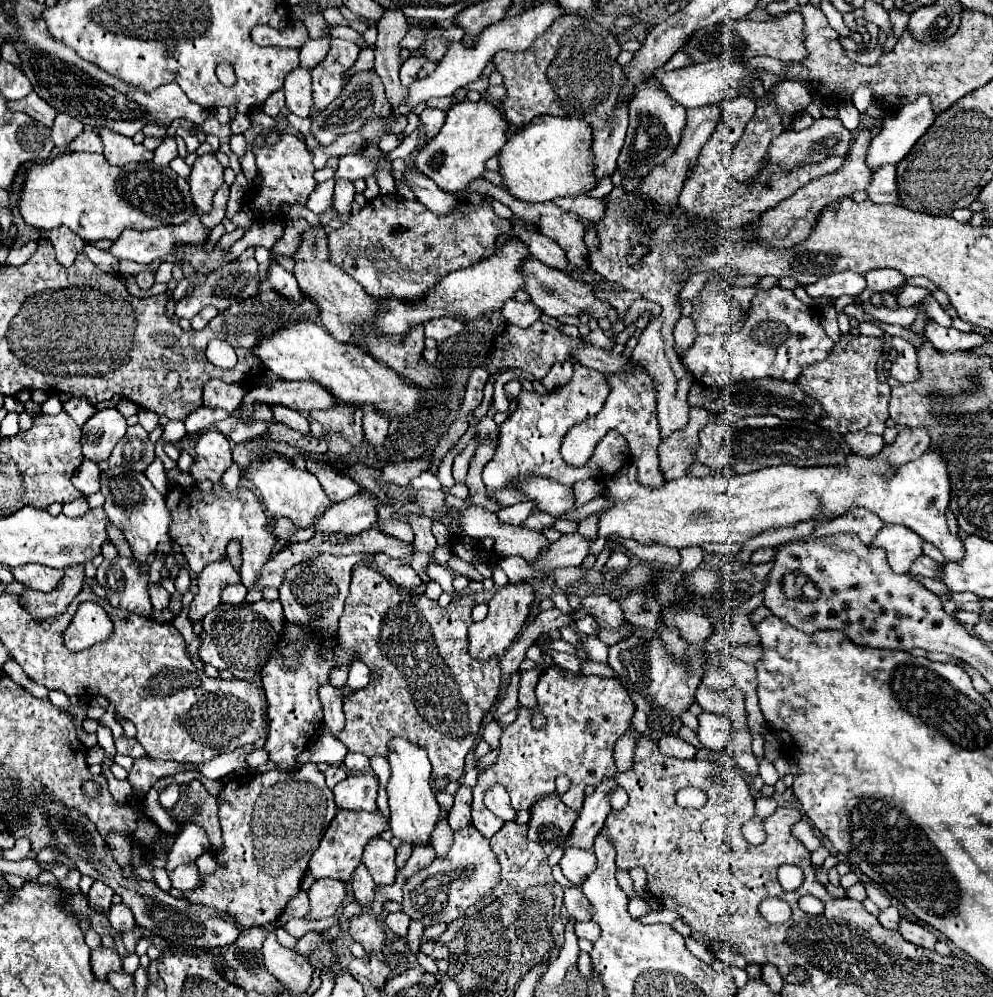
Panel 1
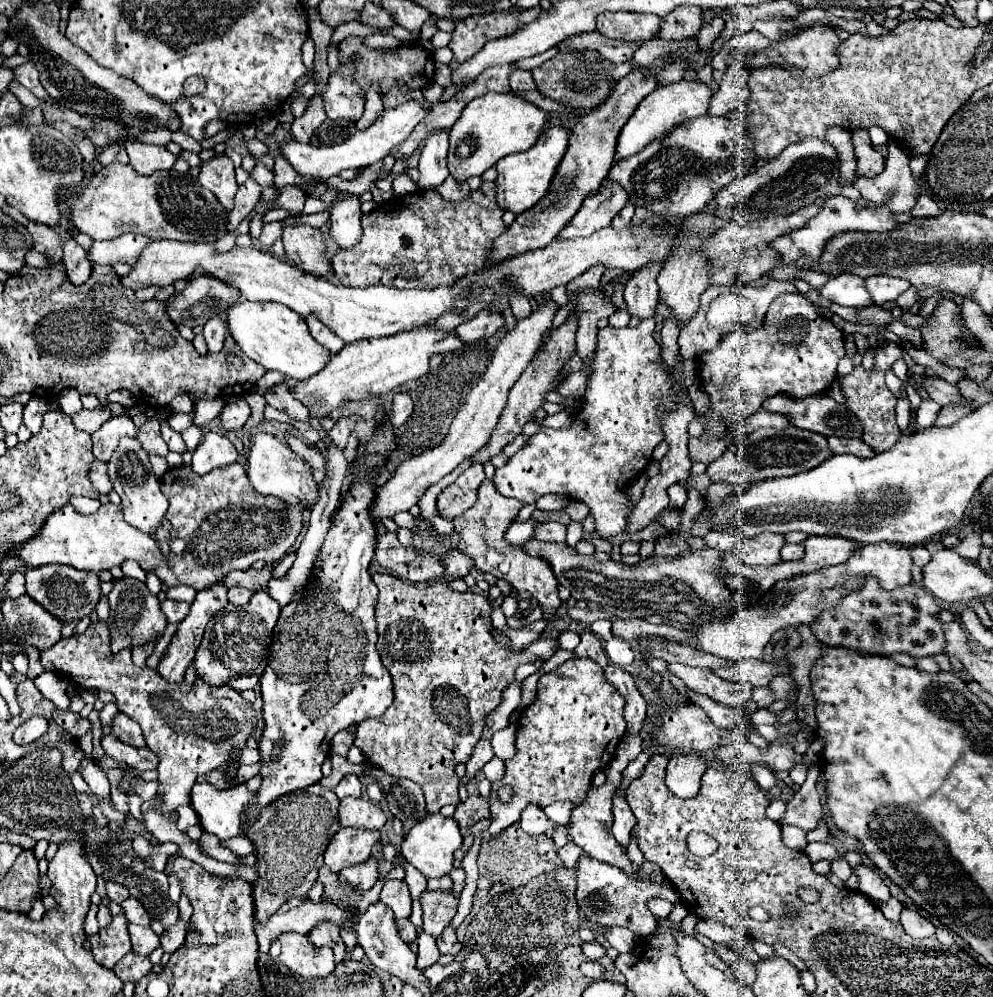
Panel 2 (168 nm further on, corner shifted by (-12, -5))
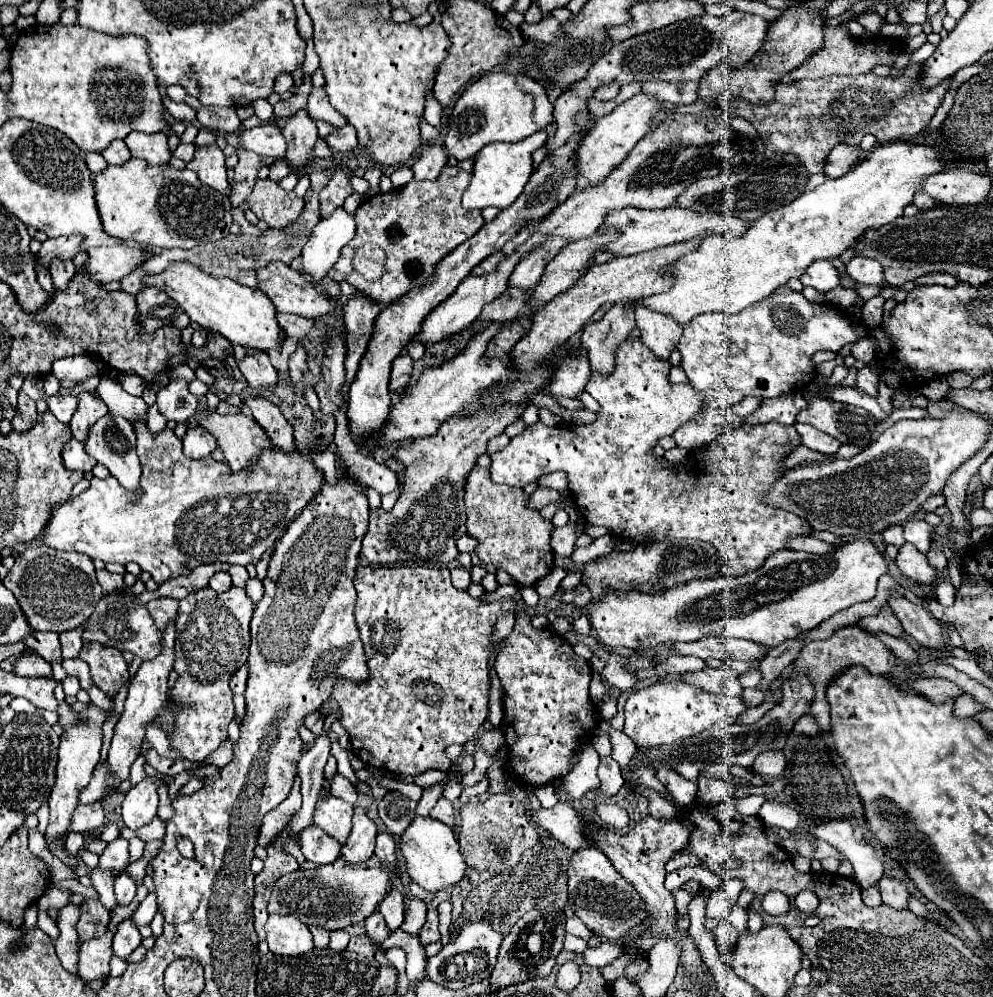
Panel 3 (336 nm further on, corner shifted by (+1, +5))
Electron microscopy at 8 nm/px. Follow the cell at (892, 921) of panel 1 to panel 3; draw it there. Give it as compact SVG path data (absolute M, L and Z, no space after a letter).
M870 885L870 889L862 889L862 899L868 907L878 907L882 901L880 901L880 889L878 885Z

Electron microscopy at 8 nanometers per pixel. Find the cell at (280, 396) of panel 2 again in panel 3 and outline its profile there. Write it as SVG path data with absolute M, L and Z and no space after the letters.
M248 351L248 357L238 363L238 369L246 377L248 385L258 389L258 387L268 387L274 389L278 383L278 371L272 367L270 357L262 351Z

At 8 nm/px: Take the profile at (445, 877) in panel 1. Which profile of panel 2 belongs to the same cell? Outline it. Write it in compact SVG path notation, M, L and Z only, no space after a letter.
M423 891L419 897L423 909L423 931L439 937L457 913L457 901L451 891Z

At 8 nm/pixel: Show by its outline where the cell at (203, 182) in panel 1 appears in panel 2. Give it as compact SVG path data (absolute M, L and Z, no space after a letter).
M227 155L213 157L201 165L199 181L203 187L215 193L215 197L223 203L227 211L233 207L233 197L237 193L237 181L235 181L235 169L233 161Z

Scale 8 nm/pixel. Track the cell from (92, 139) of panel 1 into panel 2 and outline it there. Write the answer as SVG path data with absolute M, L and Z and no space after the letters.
M115 143L115 147L105 147L99 155L97 155L99 165L109 165L109 163L129 163L127 151L121 143Z

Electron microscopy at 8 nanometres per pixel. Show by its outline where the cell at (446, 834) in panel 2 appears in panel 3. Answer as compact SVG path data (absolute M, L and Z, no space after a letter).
M416 817L402 833L398 849L406 859L406 873L410 875L410 879L430 893L436 893L446 885L456 885L464 875L466 865L458 851L458 841L454 837L454 831L432 817Z

